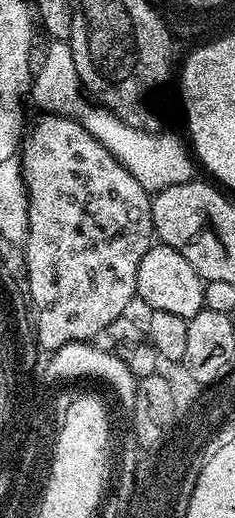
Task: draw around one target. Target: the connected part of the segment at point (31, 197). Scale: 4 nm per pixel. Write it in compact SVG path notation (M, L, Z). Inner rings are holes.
M50 113L42 116L43 120L35 128L26 132L22 147L22 173L23 184L27 187L27 212L29 213L29 225L27 226L26 252L27 265L29 267L29 293L32 294L32 305L35 310L33 315L33 331L39 337L39 343L44 347L44 352L52 353L63 345L70 342L88 342L94 340L94 335L102 336L106 327L115 318L125 315L127 306L131 299L136 298L135 286L137 285L137 265L141 265L141 257L152 247L155 239L155 226L151 216L152 196L105 149L96 141L83 126L73 119L68 119L66 115L52 115Z

